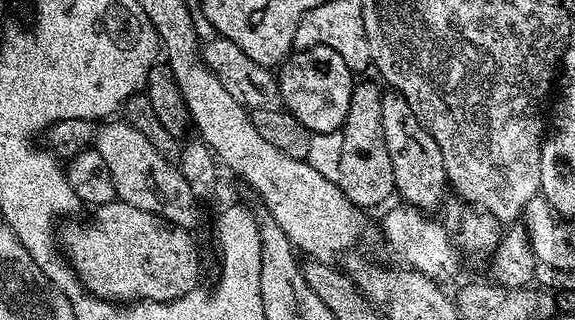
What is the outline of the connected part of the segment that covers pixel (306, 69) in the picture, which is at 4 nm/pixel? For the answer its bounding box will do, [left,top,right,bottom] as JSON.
[277,46,356,134]

